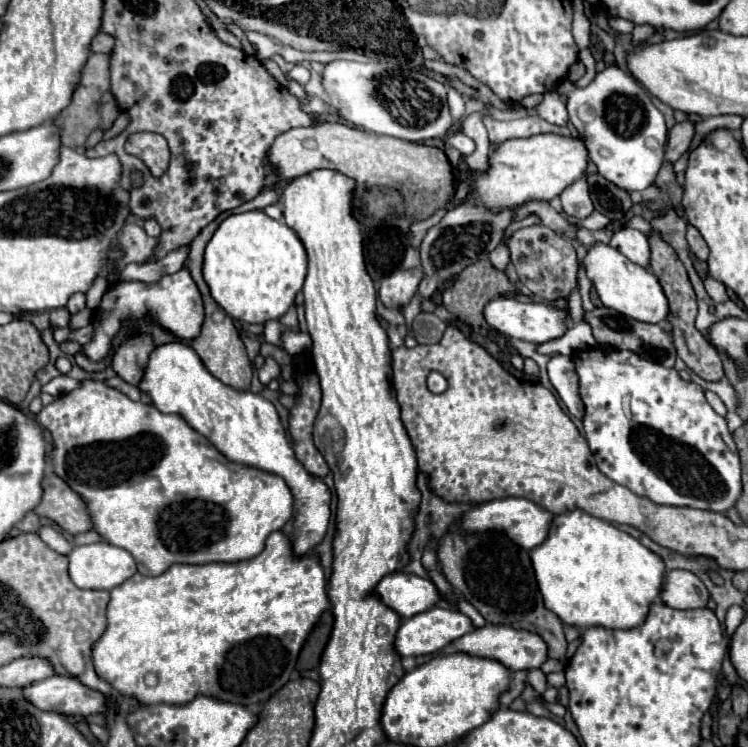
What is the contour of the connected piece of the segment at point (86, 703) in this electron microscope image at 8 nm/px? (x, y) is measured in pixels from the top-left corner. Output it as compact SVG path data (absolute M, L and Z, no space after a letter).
M49 676L23 688L23 696L39 710L67 716L89 716L105 712L105 696L85 688L71 676Z

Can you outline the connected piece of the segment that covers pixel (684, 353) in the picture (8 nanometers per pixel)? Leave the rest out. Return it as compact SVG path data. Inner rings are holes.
M651 230L647 238L649 238L649 246L651 246L651 274L657 276L659 284L661 284L667 300L669 300L667 322L673 328L673 340L675 340L677 356L687 364L687 368L691 368L701 378L721 380L723 378L723 366L721 366L721 358L717 354L717 348L713 348L713 344L695 328L697 302L695 302L695 292L693 292L693 286L689 282L689 276L687 276L683 262L679 260L677 252L673 248L669 248L669 244L661 238L659 232ZM669 258L671 258L671 270L669 270Z

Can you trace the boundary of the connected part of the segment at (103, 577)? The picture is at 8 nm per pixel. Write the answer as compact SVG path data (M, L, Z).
M107 542L75 546L69 554L69 576L77 588L111 590L135 572L133 556Z

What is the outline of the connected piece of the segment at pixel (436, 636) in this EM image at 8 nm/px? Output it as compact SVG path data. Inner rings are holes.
M431 608L401 622L395 636L395 652L401 658L433 654L467 634L471 628L471 620L465 614Z

